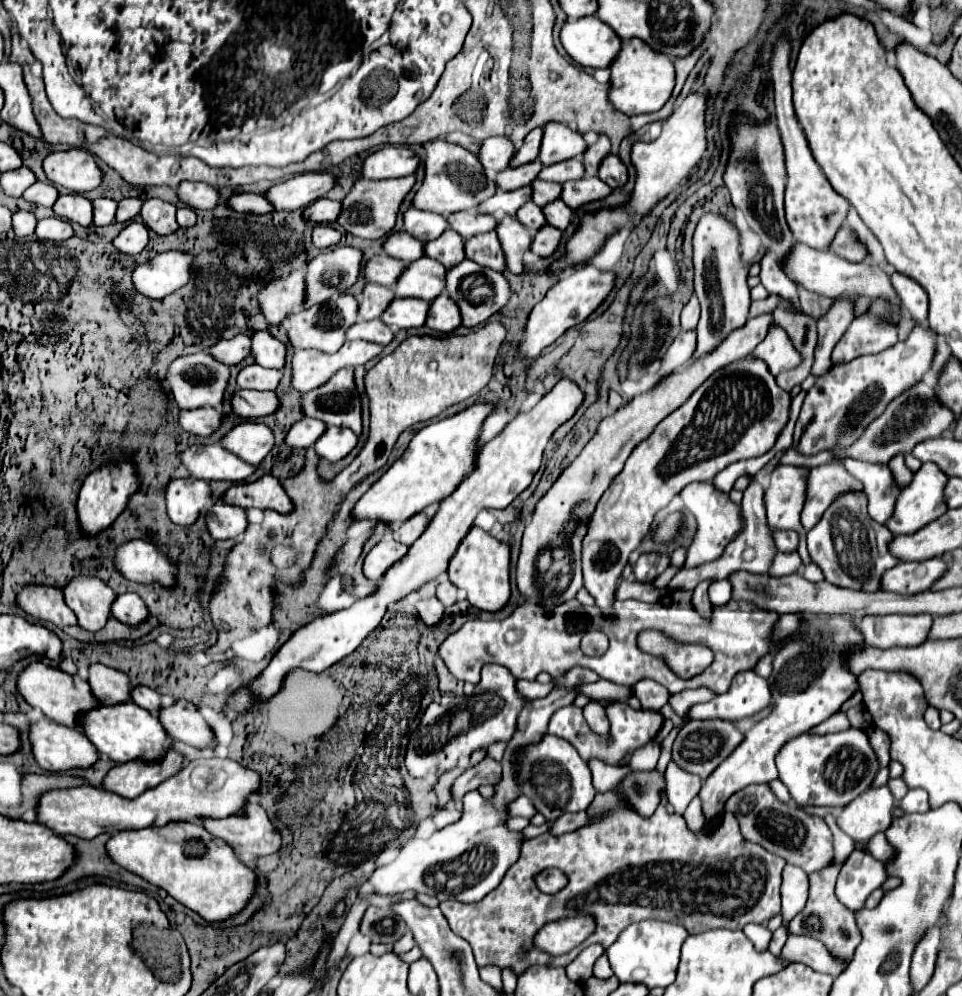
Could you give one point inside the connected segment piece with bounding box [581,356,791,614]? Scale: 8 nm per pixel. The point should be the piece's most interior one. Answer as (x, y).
(737, 413)

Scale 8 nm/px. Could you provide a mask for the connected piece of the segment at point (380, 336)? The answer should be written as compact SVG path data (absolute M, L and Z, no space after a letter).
M381 320L355 322L347 330L347 340L367 340L367 342L373 342L373 344L387 346L391 342L391 338L393 338L393 332Z

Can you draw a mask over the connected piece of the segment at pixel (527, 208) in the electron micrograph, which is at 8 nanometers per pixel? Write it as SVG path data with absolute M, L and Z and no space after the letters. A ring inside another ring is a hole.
M529 200L527 204L523 204L523 208L519 208L517 220L519 220L521 224L525 224L525 228L527 228L531 234L535 234L535 232L545 224L545 216L543 216L541 208L539 208L537 204L533 204L531 200Z

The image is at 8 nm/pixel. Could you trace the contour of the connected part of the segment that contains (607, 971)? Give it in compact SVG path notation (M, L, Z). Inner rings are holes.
M603 954L603 956L601 956L597 962L595 962L593 974L595 974L597 978L609 978L609 976L613 976L611 966L609 966L609 960L607 960L607 954Z

